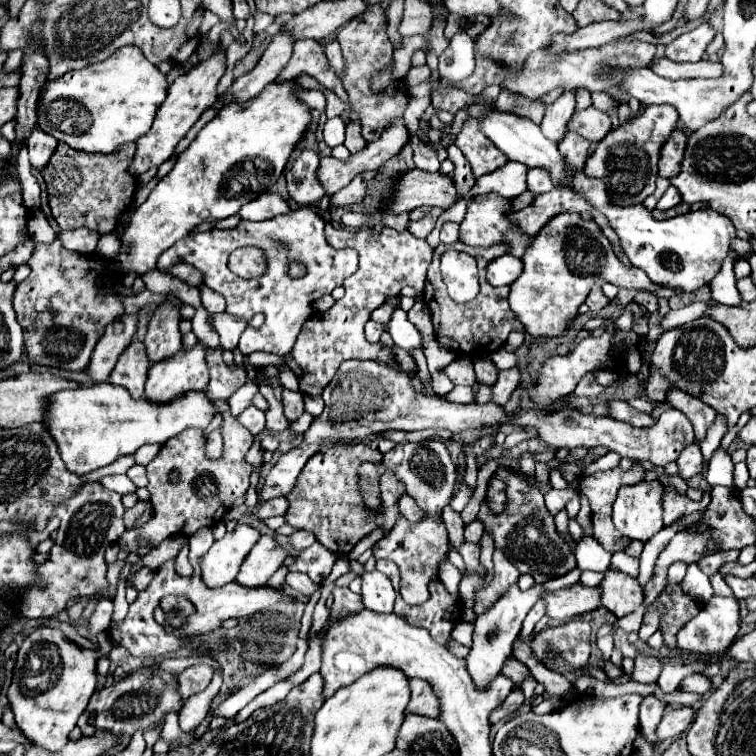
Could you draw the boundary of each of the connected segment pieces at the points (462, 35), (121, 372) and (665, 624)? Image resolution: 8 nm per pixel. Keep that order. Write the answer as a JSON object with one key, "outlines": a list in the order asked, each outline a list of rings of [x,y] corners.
{"outlines":[[[[459,31],[439,57],[439,75],[457,83],[471,77],[473,71],[475,71],[473,39],[465,31]]],[[[141,341],[131,343],[125,349],[125,353],[119,357],[119,361],[117,361],[117,365],[109,377],[109,383],[129,389],[135,399],[143,397],[149,367],[151,367],[151,363],[147,361],[145,345]]],[[[679,585],[667,587],[657,597],[657,601],[653,605],[655,607],[663,605],[667,609],[667,613],[661,619],[661,631],[665,633],[665,645],[669,645],[669,647],[675,647],[675,635],[677,635],[677,631],[701,611],[701,605],[697,601],[693,601],[691,597],[687,597],[681,591]]]]}

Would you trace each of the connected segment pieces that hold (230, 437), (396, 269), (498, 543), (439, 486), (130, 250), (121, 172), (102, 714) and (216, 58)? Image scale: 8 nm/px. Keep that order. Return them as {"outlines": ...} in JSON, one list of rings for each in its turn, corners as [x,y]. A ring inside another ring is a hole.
{"outlines":[[[[219,399],[215,401],[215,407],[221,409],[223,415],[223,457],[219,461],[211,461],[205,457],[207,436],[201,429],[186,429],[167,441],[155,455],[155,459],[147,465],[147,489],[155,505],[155,517],[141,527],[127,529],[117,541],[121,549],[137,553],[139,539],[147,539],[147,545],[159,547],[161,541],[173,535],[191,537],[201,527],[217,525],[223,515],[245,495],[253,471],[253,467],[245,461],[245,453],[253,445],[255,437],[235,421],[227,401]],[[171,473],[177,475],[177,481],[171,481]]],[[[325,219],[325,237],[327,241],[331,241],[335,249],[343,247],[355,249],[359,253],[359,269],[351,277],[347,277],[343,299],[335,301],[335,305],[323,313],[321,311],[313,313],[313,317],[309,317],[303,323],[303,329],[291,351],[293,361],[301,367],[299,391],[303,395],[313,395],[313,397],[321,397],[323,389],[329,385],[335,371],[339,369],[339,363],[347,359],[371,359],[387,365],[389,369],[403,371],[395,359],[395,353],[389,347],[385,347],[383,343],[369,343],[365,339],[363,327],[371,311],[381,307],[387,299],[399,297],[399,291],[405,285],[423,291],[427,267],[431,263],[431,249],[427,241],[413,237],[409,231],[399,233],[391,227],[383,227],[383,235],[379,239],[373,239],[367,227],[335,229],[329,223],[329,219]]],[[[499,467],[493,477],[499,477],[507,485],[507,505],[503,513],[491,513],[491,507],[487,505],[487,497],[485,497],[481,501],[477,519],[483,523],[485,533],[493,537],[495,549],[503,549],[505,557],[513,565],[517,565],[521,573],[531,573],[535,583],[545,583],[575,569],[577,559],[565,537],[557,531],[555,521],[545,507],[543,493],[539,491],[535,479],[527,483],[523,473],[515,473],[507,467]]],[[[419,441],[419,443],[397,443],[395,449],[385,453],[383,467],[391,469],[395,477],[405,485],[405,493],[415,499],[423,511],[423,519],[411,523],[403,515],[397,519],[391,533],[375,543],[373,553],[377,559],[389,559],[401,569],[401,597],[411,605],[422,604],[429,597],[429,583],[439,577],[439,563],[447,559],[449,553],[449,533],[443,523],[443,507],[453,501],[457,467],[439,441]]],[[[273,81],[271,85],[267,85],[267,89],[263,89],[263,93],[259,93],[259,97],[253,97],[251,101],[243,101],[243,103],[233,101],[225,105],[217,113],[217,117],[199,131],[199,135],[191,141],[191,145],[177,157],[175,167],[157,183],[157,187],[151,191],[147,201],[139,205],[137,211],[133,213],[129,227],[121,237],[121,243],[123,243],[121,253],[117,255],[117,261],[123,273],[127,271],[145,273],[149,269],[155,269],[159,255],[169,245],[183,239],[195,225],[203,221],[211,223],[215,219],[235,215],[241,209],[241,205],[267,193],[277,183],[291,153],[295,151],[297,143],[305,137],[313,121],[311,111],[303,107],[303,103],[295,97],[295,89],[299,89],[295,81],[283,81],[283,83]]],[[[67,143],[57,145],[47,169],[43,169],[43,179],[47,183],[53,217],[61,229],[87,227],[105,235],[115,229],[119,215],[131,211],[137,179],[129,173],[129,157],[119,155],[123,153],[83,153],[71,149]]],[[[155,671],[155,673],[133,673],[123,681],[111,683],[109,687],[99,689],[85,713],[79,717],[77,727],[81,727],[83,735],[93,735],[95,729],[109,729],[109,731],[127,731],[127,737],[131,737],[139,729],[147,729],[159,721],[165,719],[167,711],[179,711],[183,705],[183,699],[177,691],[177,681],[171,673]],[[155,693],[157,693],[157,709],[155,709]]],[[[219,47],[211,57],[207,57],[205,61],[201,61],[199,65],[195,65],[187,75],[179,75],[169,91],[167,91],[167,99],[163,101],[163,105],[157,111],[157,117],[153,121],[153,127],[147,135],[143,135],[137,141],[137,153],[135,159],[131,163],[131,173],[133,175],[141,175],[145,173],[149,167],[153,165],[161,165],[165,159],[169,159],[177,147],[177,143],[187,135],[187,131],[197,123],[197,119],[201,117],[203,111],[207,111],[219,97],[217,97],[217,83],[219,79],[225,75],[227,69],[227,59],[225,59],[225,49]]]]}

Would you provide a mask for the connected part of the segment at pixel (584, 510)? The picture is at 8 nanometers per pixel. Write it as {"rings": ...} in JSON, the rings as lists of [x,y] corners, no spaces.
{"rings":[[[583,493],[579,495],[579,499],[581,499],[581,509],[579,509],[579,515],[575,519],[577,519],[577,523],[581,527],[587,527],[591,523],[591,507],[589,507],[589,501],[587,501],[587,497]]]}

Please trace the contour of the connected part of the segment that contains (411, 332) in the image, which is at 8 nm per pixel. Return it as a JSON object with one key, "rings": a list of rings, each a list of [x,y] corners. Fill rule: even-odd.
{"rings":[[[399,307],[395,309],[391,321],[387,323],[387,331],[389,331],[393,343],[397,347],[401,347],[403,351],[407,351],[407,353],[423,351],[423,335],[413,323],[409,323],[407,313],[403,309],[399,309]]]}

